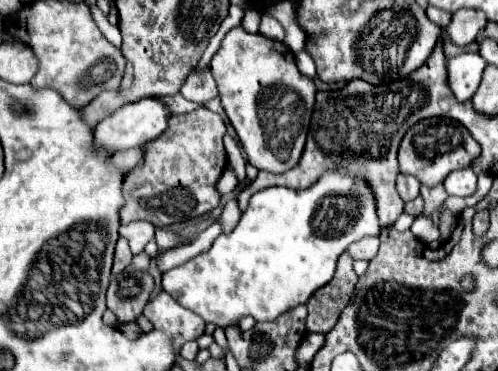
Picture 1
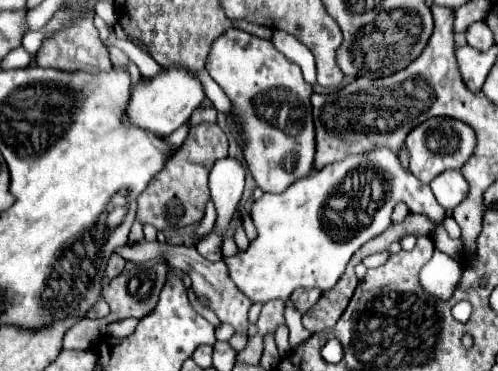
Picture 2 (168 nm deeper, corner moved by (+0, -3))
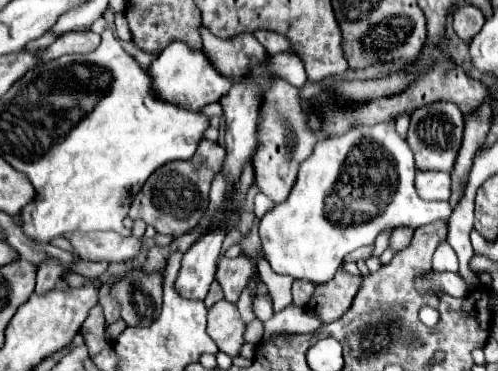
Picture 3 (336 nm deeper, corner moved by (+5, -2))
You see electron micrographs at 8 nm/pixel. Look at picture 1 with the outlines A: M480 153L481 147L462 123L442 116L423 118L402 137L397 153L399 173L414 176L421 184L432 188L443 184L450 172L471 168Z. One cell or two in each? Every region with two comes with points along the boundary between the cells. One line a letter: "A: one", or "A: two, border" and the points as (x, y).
A: one

